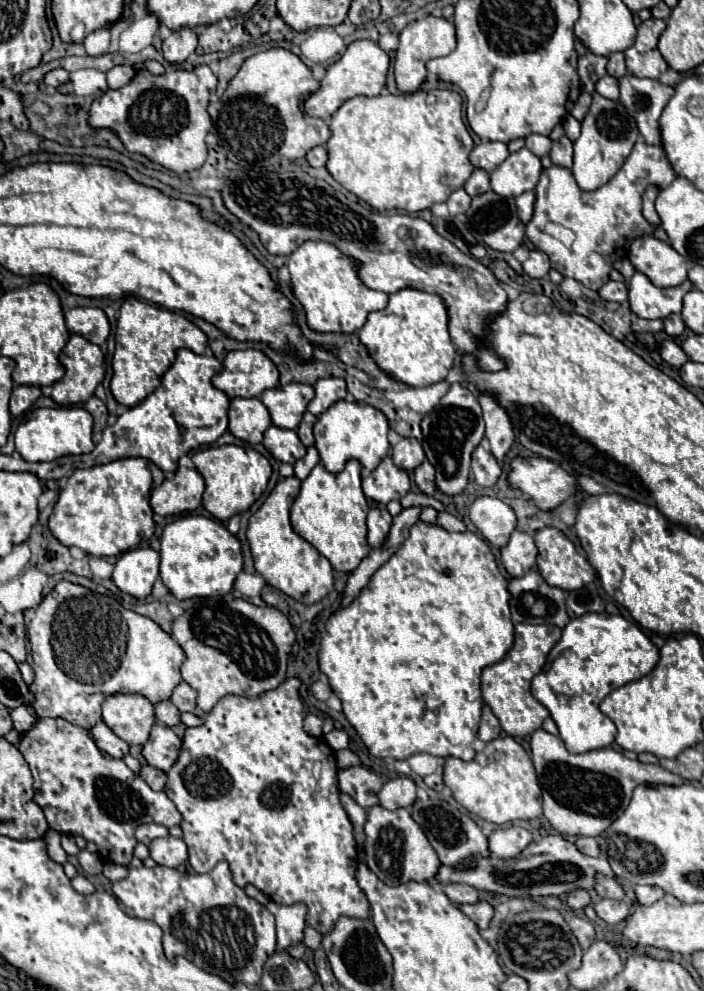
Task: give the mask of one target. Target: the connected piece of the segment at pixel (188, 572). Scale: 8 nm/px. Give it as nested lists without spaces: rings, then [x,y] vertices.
[[[181,516],[167,524],[159,554],[161,580],[177,600],[223,596],[231,592],[235,576],[243,570],[239,540],[221,522],[205,516]]]

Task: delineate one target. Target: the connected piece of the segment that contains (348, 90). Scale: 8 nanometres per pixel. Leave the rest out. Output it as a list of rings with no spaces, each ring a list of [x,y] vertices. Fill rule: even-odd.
[[[371,40],[351,42],[347,46],[345,54],[327,68],[327,74],[321,80],[319,90],[313,92],[305,100],[305,104],[303,104],[305,114],[321,118],[321,120],[329,120],[329,116],[333,116],[333,112],[349,98],[355,98],[355,96],[379,96],[379,92],[385,86],[387,70],[389,70],[389,56],[379,48],[379,44],[375,44]]]

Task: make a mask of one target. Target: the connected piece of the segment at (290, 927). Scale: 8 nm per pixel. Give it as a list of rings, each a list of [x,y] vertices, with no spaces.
[[[273,902],[267,908],[277,920],[277,946],[281,950],[287,950],[289,946],[299,944],[303,940],[303,930],[305,930],[305,916],[307,916],[305,904],[281,906]]]

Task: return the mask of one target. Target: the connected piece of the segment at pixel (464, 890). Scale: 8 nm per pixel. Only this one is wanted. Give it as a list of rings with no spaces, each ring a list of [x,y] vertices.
[[[445,884],[443,892],[453,904],[475,904],[477,902],[477,890],[469,884]]]

